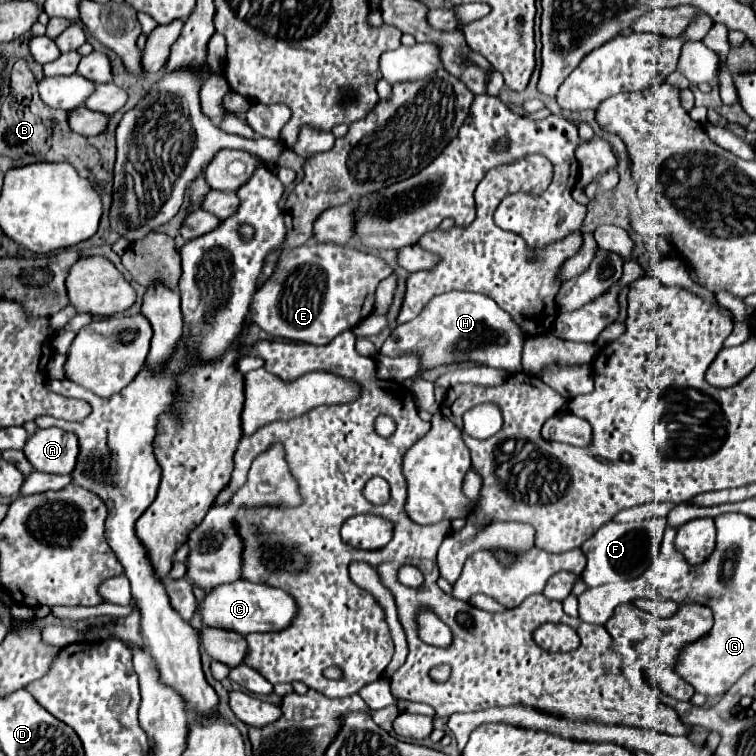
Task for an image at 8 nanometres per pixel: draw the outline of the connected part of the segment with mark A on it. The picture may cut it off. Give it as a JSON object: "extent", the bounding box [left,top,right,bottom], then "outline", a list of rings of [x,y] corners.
{"extent":[25,428,79,474],"outline":[[[39,428],[25,444],[25,456],[37,472],[71,474],[79,454],[79,440],[61,428]]]}

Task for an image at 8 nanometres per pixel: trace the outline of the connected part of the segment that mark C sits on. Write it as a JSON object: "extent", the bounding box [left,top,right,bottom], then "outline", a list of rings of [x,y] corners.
{"extent":[199,580,297,636],"outline":[[[237,580],[233,584],[221,584],[213,588],[199,608],[205,626],[233,630],[243,636],[253,632],[281,632],[289,628],[297,616],[297,602],[291,594],[267,584],[253,584],[249,580]]]}

